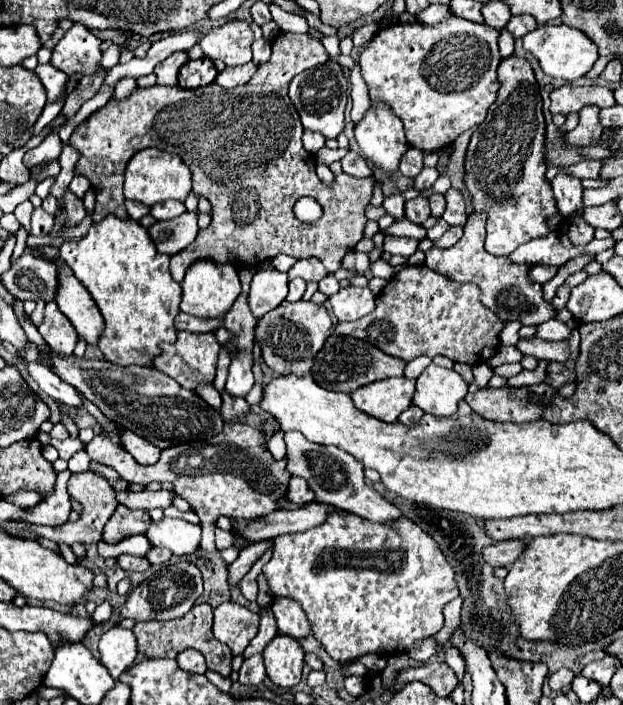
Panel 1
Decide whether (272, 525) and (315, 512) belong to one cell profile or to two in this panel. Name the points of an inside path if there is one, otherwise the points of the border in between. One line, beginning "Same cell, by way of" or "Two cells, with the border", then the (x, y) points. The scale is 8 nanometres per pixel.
Same cell, by way of (294, 526)

